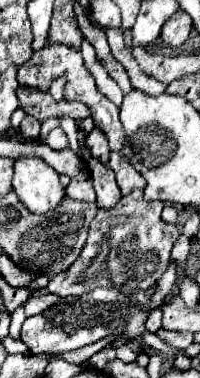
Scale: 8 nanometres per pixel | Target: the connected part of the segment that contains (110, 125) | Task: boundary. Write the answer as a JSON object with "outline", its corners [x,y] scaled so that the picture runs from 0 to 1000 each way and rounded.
{"outline":[[[230,114],[200,135],[170,135],[160,156],[140,167],[120,167],[90,183],[90,220],[140,230],[140,235],[190,235],[190,241],[240,241],[260,214],[290,204],[330,204],[330,225],[320,225],[320,262],[330,267],[400,267],[420,272],[450,294],[460,294],[460,315],[480,320],[480,336],[500,347],[520,347],[520,357],[550,373],[550,394],[560,399],[600,399],[600,373],[620,373],[620,352],[600,341],[600,315],[590,315],[590,283],[530,262],[470,225],[470,204],[450,198],[450,188],[430,183],[420,161],[410,161],[410,140],[400,130],[370,130],[350,119],[310,119],[310,114]]]}

